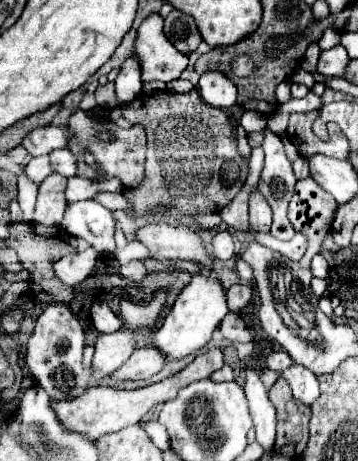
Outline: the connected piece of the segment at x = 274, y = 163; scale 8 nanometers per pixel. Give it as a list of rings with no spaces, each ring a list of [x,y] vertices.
[[[266,130],[262,148],[266,152],[266,160],[258,182],[258,192],[266,198],[266,202],[272,208],[270,234],[280,240],[290,240],[295,234],[290,220],[286,218],[286,208],[296,184],[292,164],[286,160],[282,152],[282,140],[270,130]]]

